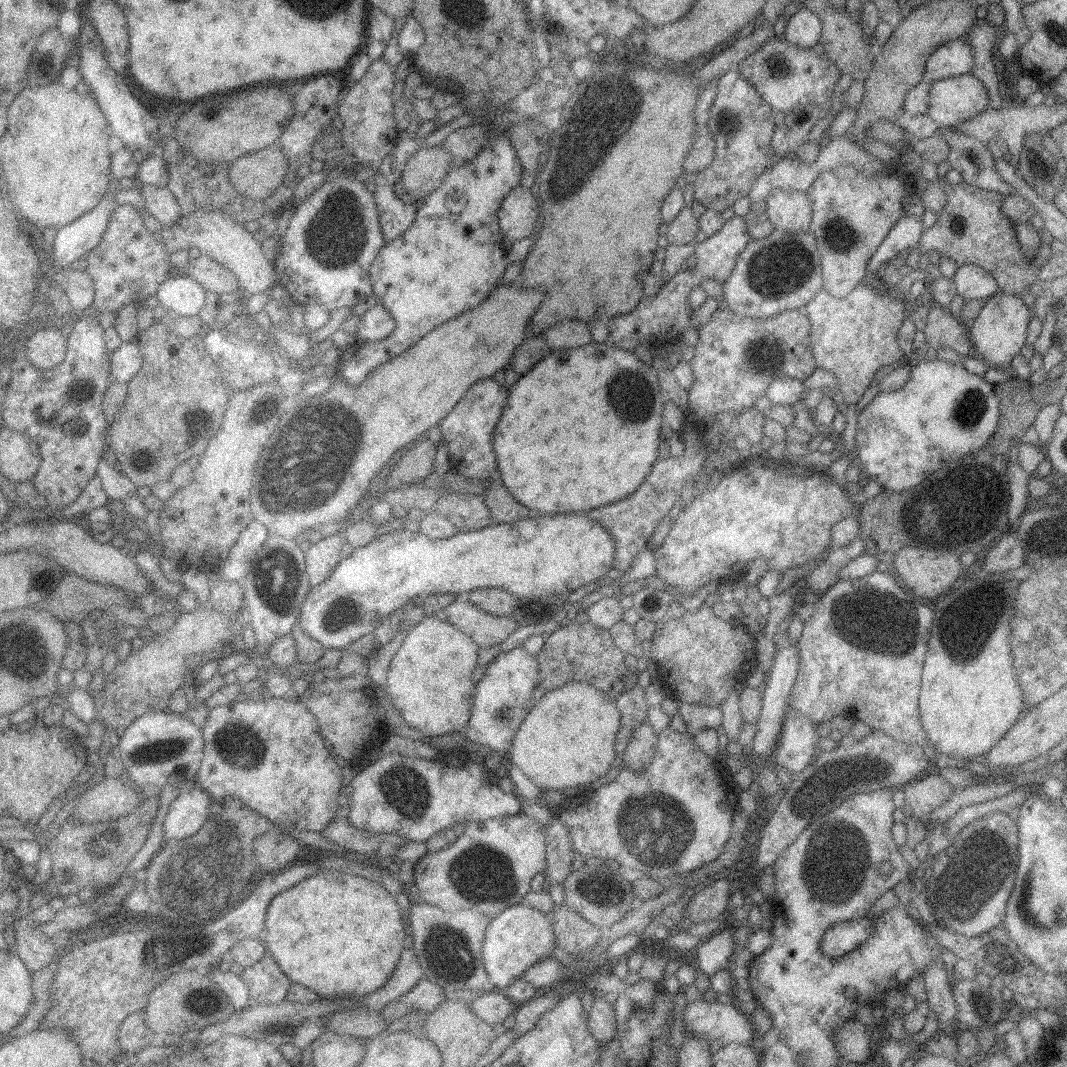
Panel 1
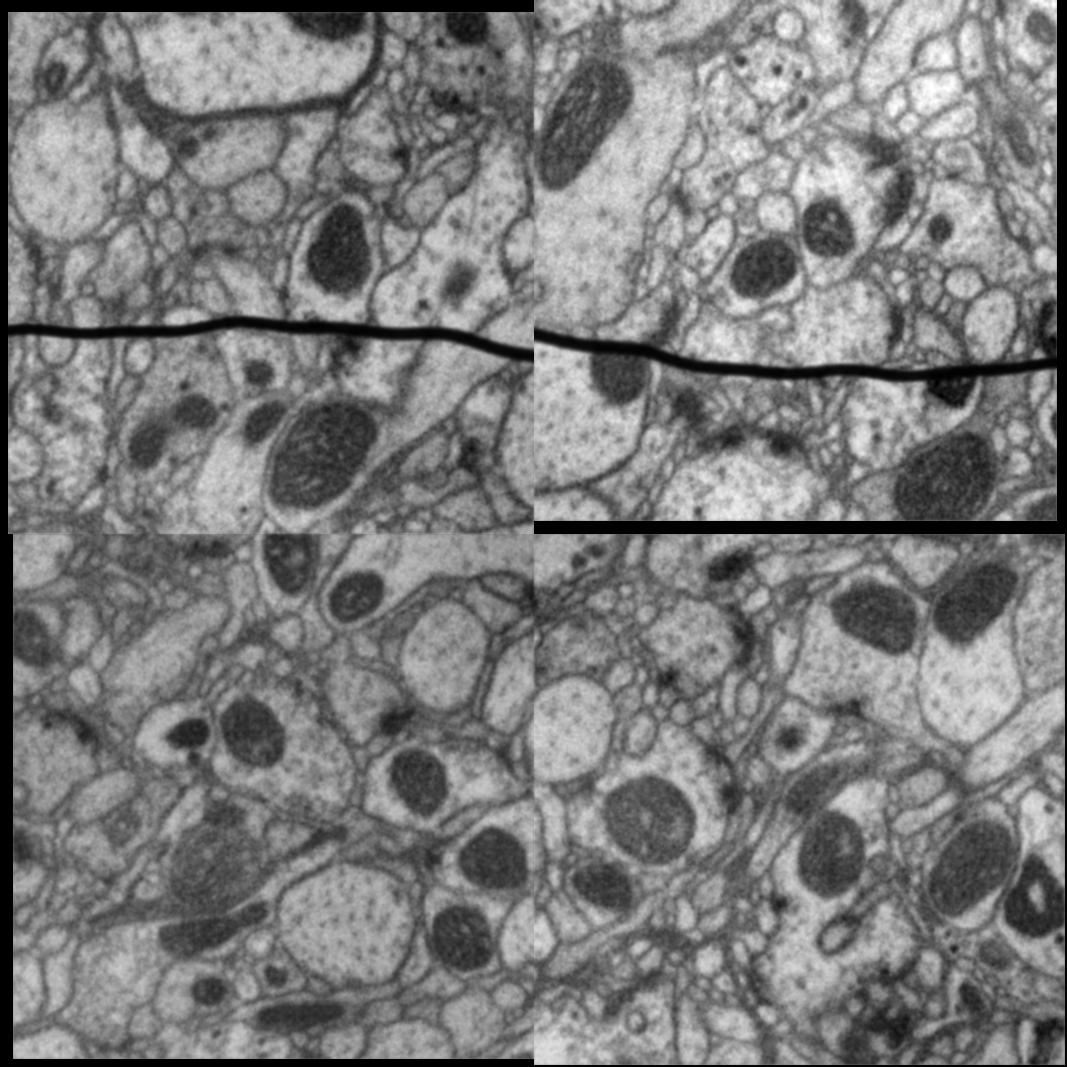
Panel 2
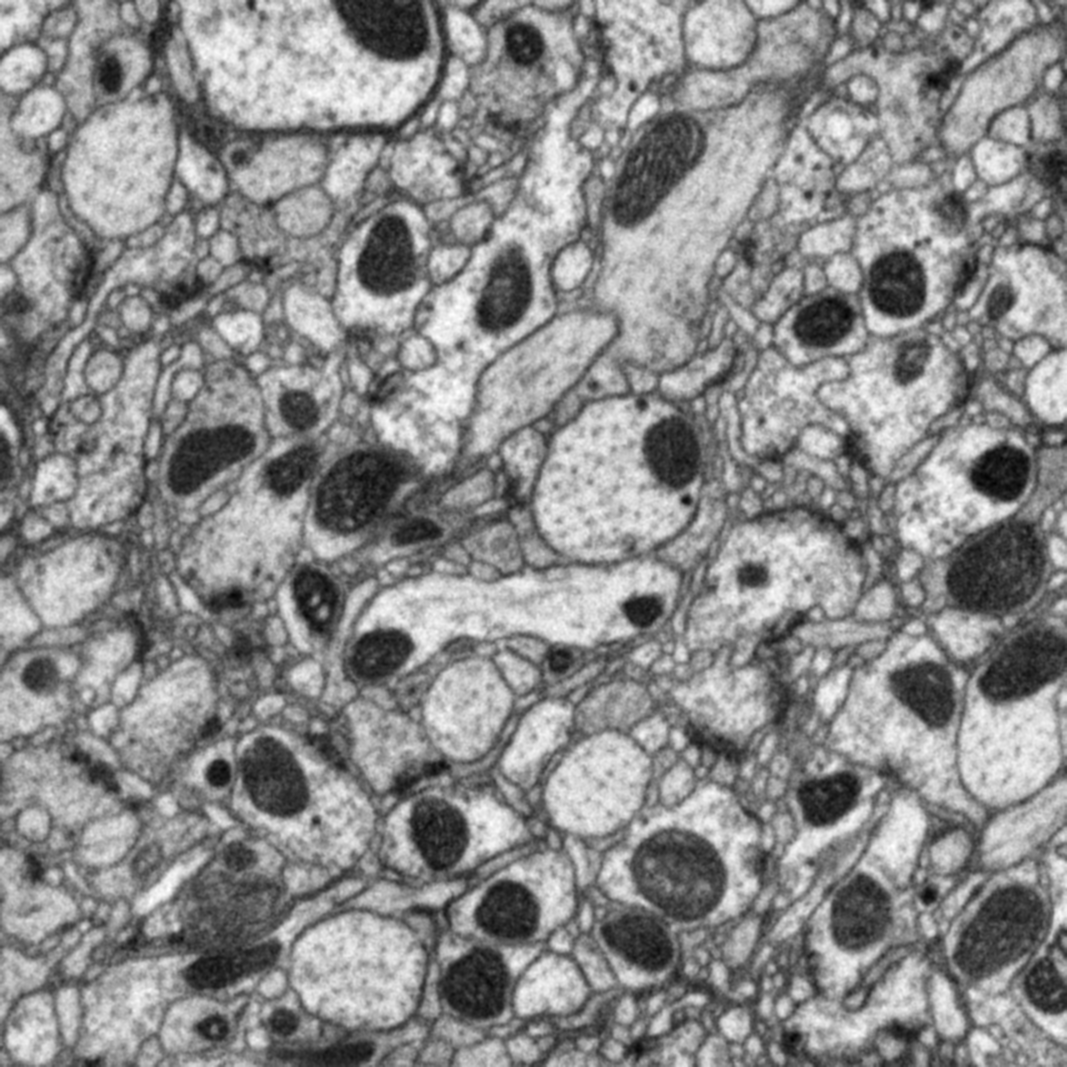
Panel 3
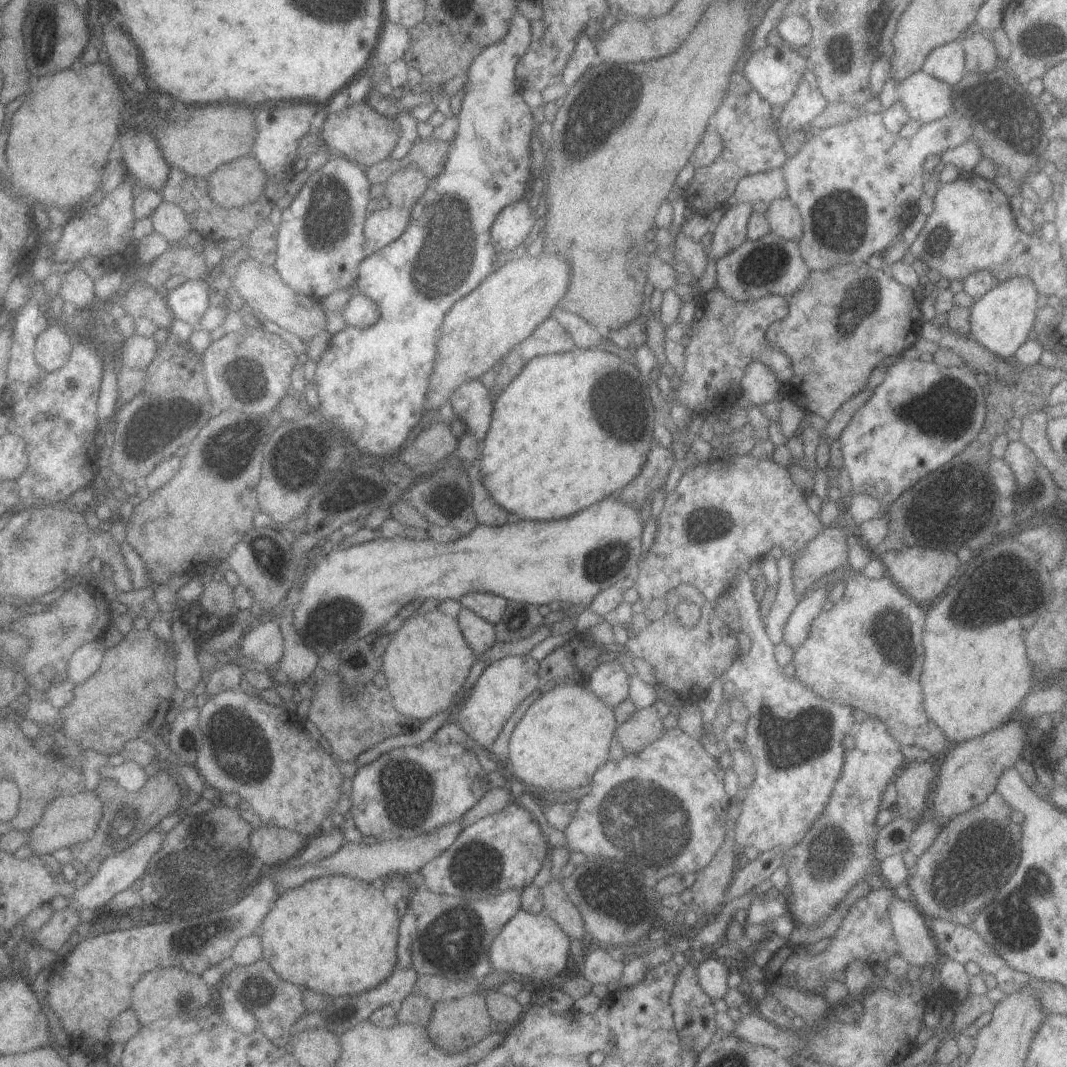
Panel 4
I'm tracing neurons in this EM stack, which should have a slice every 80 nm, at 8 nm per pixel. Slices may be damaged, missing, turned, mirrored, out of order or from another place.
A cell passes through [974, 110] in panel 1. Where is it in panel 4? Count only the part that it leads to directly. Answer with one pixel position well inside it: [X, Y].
[926, 99]

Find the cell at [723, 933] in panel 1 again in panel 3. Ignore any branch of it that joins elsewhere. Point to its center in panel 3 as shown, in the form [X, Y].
[736, 1021]

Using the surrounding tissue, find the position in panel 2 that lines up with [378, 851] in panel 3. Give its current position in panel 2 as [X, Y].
[360, 803]

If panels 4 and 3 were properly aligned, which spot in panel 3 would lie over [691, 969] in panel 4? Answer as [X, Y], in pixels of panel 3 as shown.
[715, 1020]

